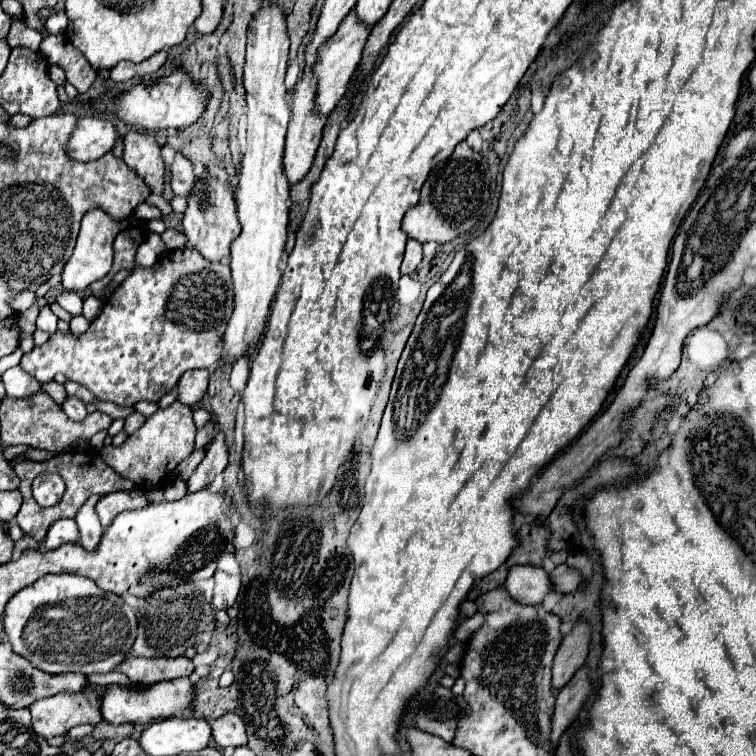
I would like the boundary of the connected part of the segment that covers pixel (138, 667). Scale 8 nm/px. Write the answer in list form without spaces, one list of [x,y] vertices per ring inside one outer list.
[[[181,656],[175,660],[161,658],[129,658],[125,664],[119,664],[115,672],[123,672],[137,686],[149,686],[163,680],[175,680],[181,676],[191,676],[195,670],[193,660]]]

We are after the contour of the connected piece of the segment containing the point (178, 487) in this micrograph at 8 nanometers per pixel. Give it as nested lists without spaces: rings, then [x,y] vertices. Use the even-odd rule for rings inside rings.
[[[175,480],[173,484],[169,484],[169,486],[165,488],[163,500],[179,500],[179,498],[183,498],[185,494],[187,494],[187,484],[185,484],[183,480]]]

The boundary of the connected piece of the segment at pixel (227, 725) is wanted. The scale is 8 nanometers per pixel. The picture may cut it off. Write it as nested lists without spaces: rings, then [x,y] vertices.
[[[225,714],[217,718],[213,724],[213,740],[217,742],[219,748],[227,746],[245,746],[247,744],[247,732],[245,732],[245,722],[237,714]]]

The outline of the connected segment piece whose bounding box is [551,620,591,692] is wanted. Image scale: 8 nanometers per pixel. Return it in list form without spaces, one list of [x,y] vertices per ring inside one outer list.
[[[579,620],[575,622],[575,628],[565,640],[561,642],[555,660],[553,660],[553,690],[559,692],[571,678],[573,674],[585,664],[587,650],[589,650],[589,624]]]

